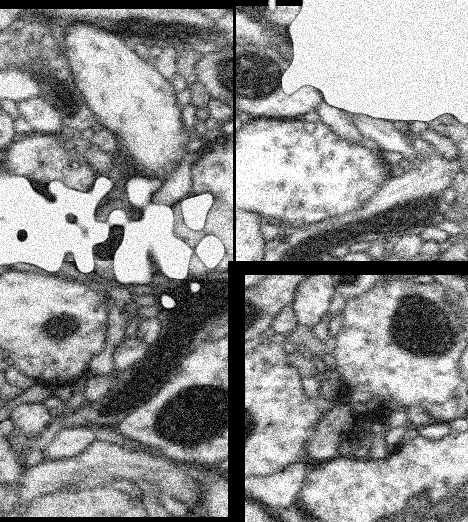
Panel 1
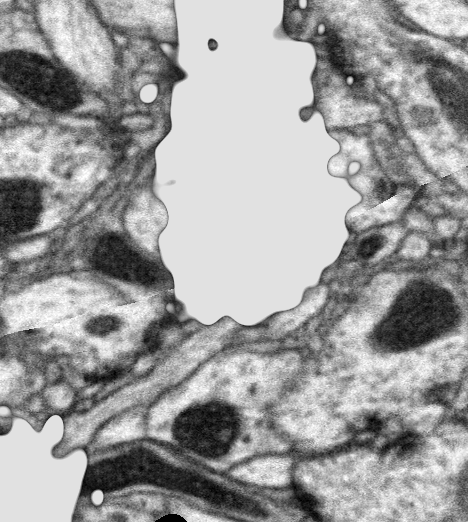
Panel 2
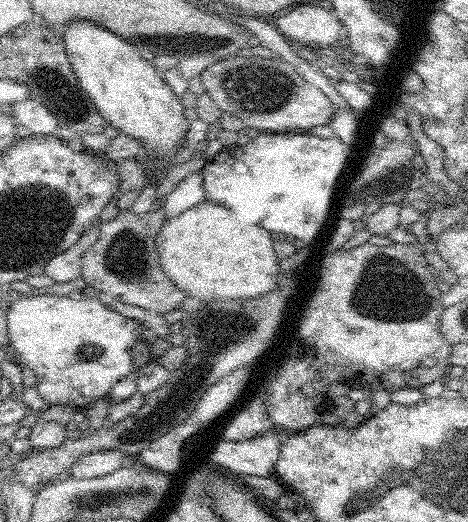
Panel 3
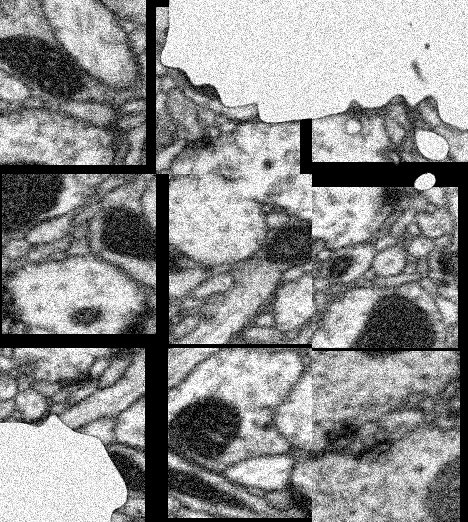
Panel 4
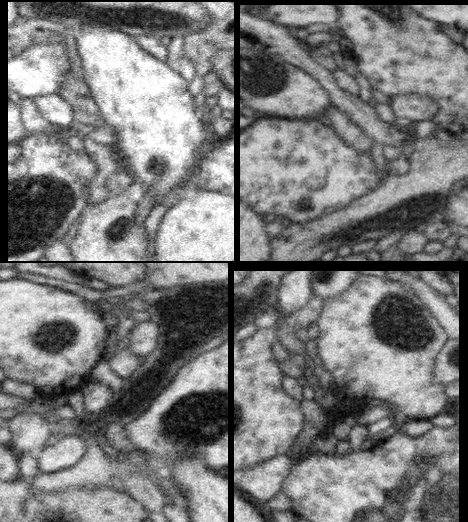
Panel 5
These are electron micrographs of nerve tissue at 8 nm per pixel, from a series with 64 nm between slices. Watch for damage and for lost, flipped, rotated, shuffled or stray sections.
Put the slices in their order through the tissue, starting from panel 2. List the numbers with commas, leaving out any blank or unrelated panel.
2, 4, 3, 1, 5

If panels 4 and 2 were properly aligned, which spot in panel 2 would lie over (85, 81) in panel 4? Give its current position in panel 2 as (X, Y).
(80, 96)

